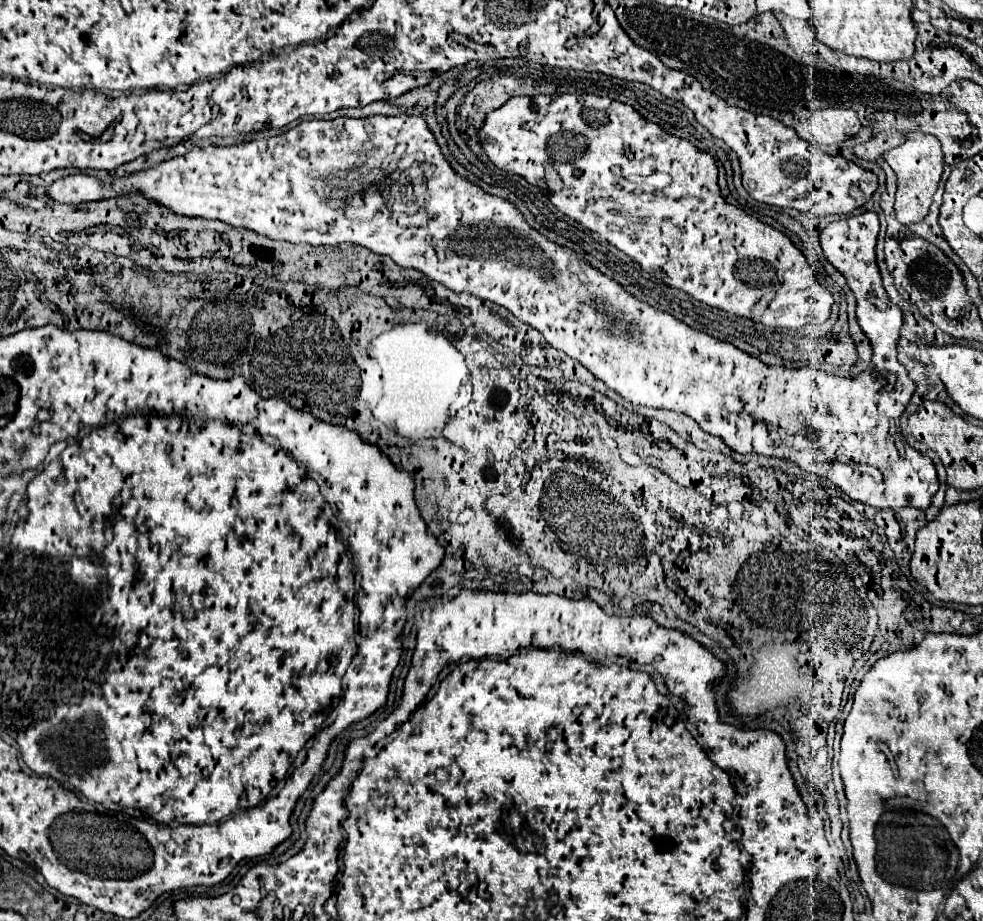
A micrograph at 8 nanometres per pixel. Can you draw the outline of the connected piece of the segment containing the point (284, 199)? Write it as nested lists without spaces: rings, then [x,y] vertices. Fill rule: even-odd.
[[[344,116],[328,122],[308,120],[266,140],[244,140],[226,148],[196,146],[184,156],[164,160],[148,170],[114,178],[106,184],[100,184],[94,176],[70,174],[54,180],[46,188],[46,196],[60,204],[84,204],[134,194],[140,194],[148,202],[164,206],[178,216],[220,220],[272,240],[306,242],[312,246],[352,242],[388,256],[398,266],[420,270],[424,276],[454,292],[468,292],[504,306],[518,320],[536,328],[550,346],[578,360],[630,404],[682,412],[696,420],[708,434],[722,438],[734,452],[756,452],[790,460],[802,470],[830,480],[852,500],[872,508],[896,510],[912,506],[926,510],[932,496],[938,492],[934,462],[914,448],[900,446],[902,436],[898,434],[898,420],[906,410],[916,384],[896,360],[896,342],[904,320],[900,308],[888,300],[876,266],[876,238],[880,230],[876,212],[840,218],[822,230],[824,256],[846,278],[854,292],[858,302],[858,324],[874,348],[872,364],[860,376],[822,378],[822,374],[810,366],[798,370],[766,366],[734,344],[698,332],[676,320],[672,314],[638,300],[626,292],[622,284],[592,268],[572,248],[558,246],[534,230],[510,200],[492,196],[474,182],[458,176],[446,162],[434,134],[420,116]],[[422,206],[426,222],[420,226],[416,214]],[[890,384],[894,384],[892,392],[886,390]]]

